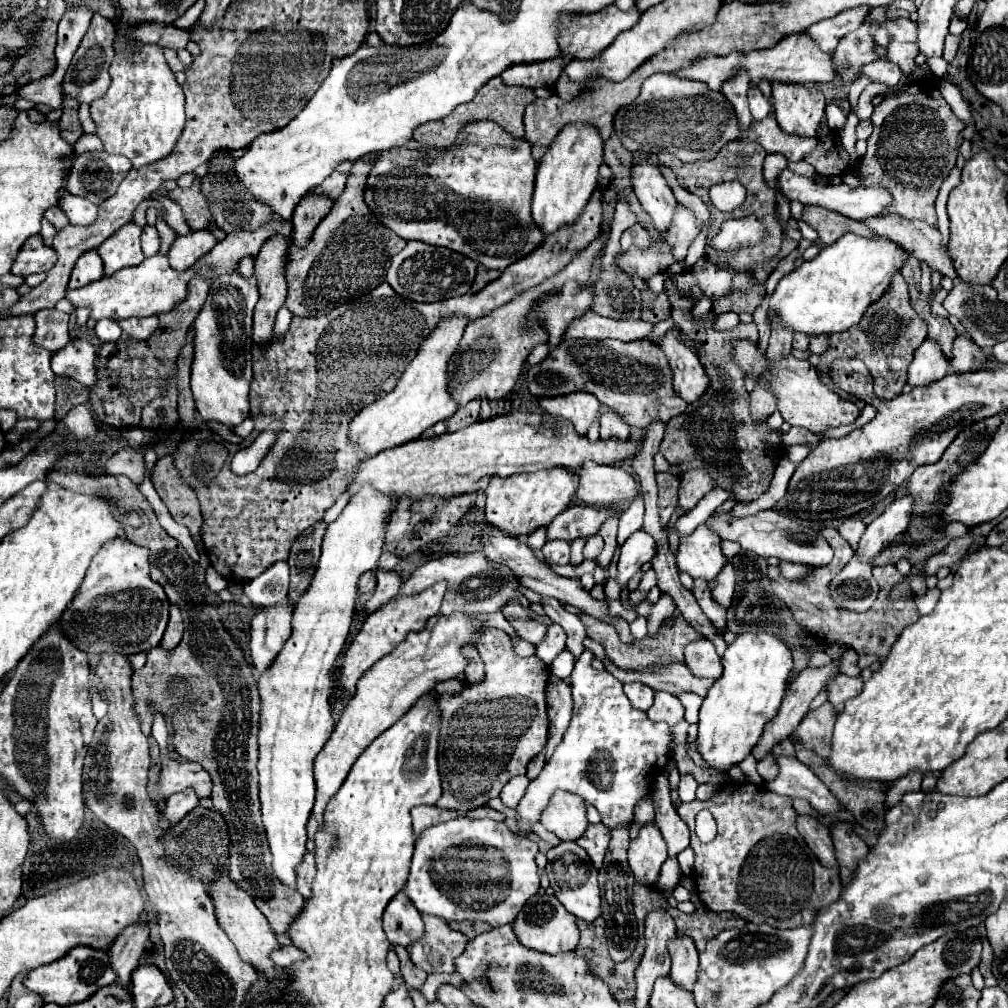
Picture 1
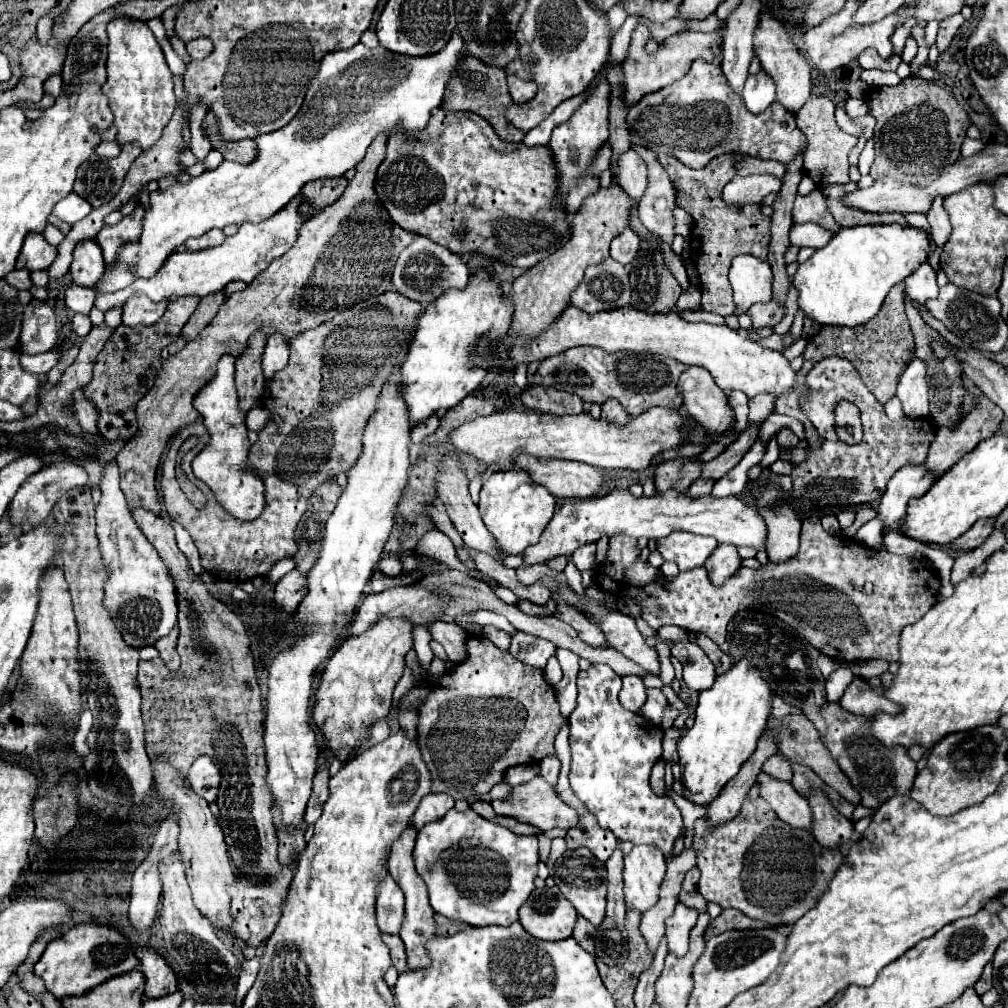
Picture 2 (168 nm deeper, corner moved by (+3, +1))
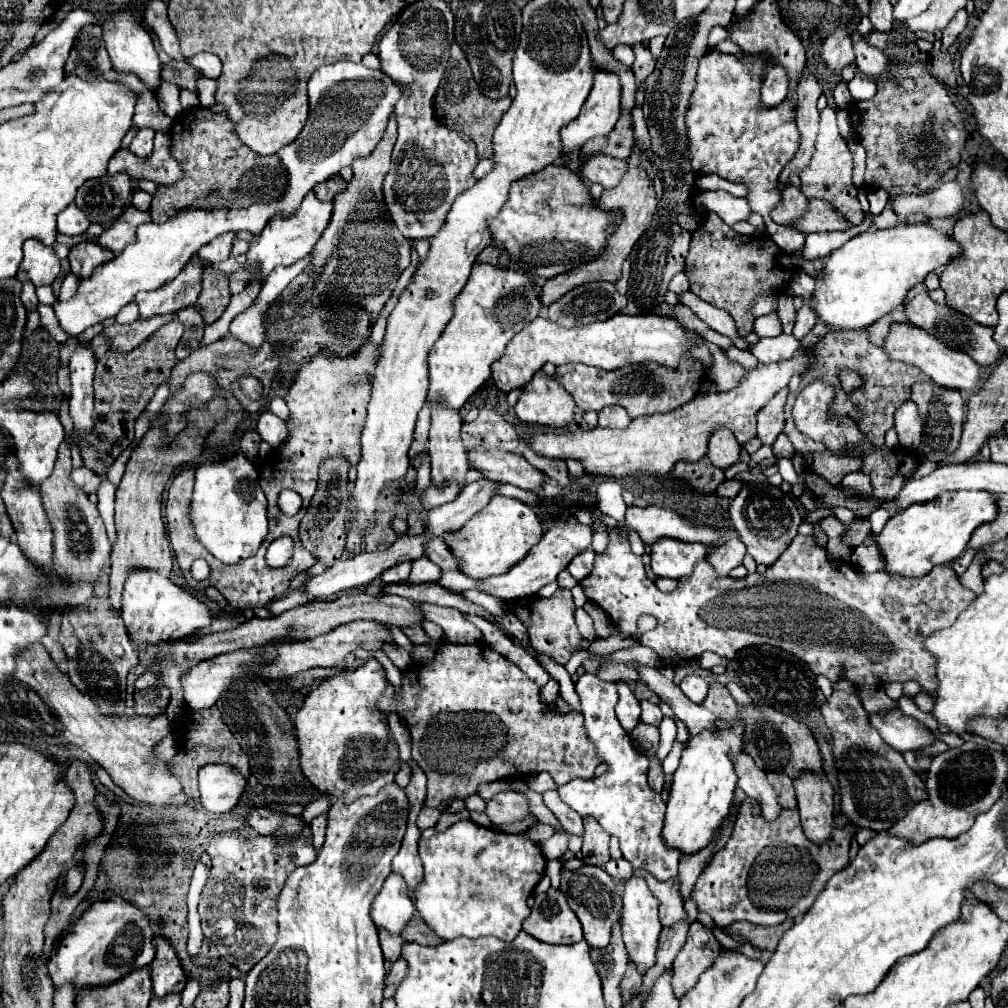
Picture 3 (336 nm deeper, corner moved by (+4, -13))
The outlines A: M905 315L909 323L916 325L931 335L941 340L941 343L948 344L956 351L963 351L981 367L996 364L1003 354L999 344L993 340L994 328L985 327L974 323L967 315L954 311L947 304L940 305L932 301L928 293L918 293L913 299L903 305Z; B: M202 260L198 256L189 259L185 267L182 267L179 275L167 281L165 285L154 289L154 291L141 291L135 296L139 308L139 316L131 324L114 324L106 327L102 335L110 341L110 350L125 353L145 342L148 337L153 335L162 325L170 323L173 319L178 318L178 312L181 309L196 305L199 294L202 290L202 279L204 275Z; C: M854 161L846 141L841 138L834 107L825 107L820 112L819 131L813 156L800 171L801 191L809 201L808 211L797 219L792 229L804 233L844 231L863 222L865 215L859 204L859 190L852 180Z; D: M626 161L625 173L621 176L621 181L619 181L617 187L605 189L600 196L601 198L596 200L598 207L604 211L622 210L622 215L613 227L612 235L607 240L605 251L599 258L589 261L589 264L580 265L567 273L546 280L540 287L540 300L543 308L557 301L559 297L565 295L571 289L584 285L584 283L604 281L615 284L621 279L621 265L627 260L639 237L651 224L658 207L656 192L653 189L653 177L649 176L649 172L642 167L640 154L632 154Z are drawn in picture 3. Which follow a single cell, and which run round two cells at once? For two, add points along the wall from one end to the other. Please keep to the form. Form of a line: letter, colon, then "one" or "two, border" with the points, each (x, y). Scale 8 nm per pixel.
A: one
B: two, border (177, 313), (168, 312), (149, 317), (139, 316)
C: two, border (808, 199), (822, 198), (827, 201), (851, 226)
D: one

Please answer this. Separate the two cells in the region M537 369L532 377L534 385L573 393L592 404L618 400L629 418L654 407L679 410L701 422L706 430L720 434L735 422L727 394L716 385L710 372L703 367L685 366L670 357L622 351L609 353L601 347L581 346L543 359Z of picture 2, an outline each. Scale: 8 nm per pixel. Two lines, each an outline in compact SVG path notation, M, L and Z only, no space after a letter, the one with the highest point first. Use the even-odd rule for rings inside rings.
M581 346L543 359L537 369L532 377L534 385L573 393L592 404L602 405L609 400L618 400L629 418L638 417L654 407L672 411L682 411L683 408L677 381L687 366L670 357L622 351L609 353L601 347Z
M687 366L679 375L677 390L683 397L683 413L701 422L706 430L721 434L734 424L727 394L703 367Z

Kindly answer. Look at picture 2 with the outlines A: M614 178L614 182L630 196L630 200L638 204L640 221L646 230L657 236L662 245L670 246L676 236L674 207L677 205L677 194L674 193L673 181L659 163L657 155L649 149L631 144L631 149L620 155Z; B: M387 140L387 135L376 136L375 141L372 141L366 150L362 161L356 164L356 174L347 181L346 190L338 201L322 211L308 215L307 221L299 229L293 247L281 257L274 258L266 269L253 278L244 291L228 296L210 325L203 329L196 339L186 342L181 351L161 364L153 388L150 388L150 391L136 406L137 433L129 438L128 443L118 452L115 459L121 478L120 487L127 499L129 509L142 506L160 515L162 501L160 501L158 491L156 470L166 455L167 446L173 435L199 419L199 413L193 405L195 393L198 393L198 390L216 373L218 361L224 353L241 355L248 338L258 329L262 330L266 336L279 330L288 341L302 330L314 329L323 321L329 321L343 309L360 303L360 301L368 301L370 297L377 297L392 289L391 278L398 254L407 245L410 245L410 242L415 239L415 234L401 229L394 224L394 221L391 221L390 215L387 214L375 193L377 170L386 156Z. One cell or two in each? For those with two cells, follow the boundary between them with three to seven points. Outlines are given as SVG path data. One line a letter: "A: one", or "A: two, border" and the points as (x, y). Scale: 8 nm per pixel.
A: two, border (631, 149), (645, 163), (648, 178), (644, 195), (636, 202)
B: one

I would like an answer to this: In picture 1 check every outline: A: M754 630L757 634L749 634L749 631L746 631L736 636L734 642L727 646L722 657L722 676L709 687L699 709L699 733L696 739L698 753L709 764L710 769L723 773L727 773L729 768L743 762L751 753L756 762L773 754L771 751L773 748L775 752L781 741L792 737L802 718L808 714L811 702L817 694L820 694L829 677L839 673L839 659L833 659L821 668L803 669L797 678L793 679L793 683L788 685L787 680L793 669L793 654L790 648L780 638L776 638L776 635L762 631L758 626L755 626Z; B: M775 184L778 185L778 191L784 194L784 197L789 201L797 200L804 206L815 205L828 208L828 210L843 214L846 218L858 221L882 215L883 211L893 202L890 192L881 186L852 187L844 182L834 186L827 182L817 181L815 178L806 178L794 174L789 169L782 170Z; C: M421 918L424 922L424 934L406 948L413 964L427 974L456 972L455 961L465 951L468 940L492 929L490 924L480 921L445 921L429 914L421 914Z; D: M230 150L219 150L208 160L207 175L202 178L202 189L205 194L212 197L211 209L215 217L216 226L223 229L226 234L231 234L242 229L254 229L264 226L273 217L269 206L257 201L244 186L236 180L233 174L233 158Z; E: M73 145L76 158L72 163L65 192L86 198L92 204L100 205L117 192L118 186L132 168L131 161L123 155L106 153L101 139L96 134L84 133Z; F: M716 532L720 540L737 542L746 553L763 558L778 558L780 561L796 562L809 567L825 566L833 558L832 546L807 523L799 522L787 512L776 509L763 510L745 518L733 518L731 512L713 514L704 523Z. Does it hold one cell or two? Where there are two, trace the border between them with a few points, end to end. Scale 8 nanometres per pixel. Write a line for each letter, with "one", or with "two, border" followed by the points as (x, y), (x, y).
A: two, border (788, 685), (781, 698), (777, 712), (764, 725), (752, 753)
B: one
C: two, border (448, 921), (447, 923), (453, 929), (459, 931), (468, 939)
D: one
E: two, border (103, 151), (101, 150), (97, 153), (83, 152), (76, 155)
F: one

